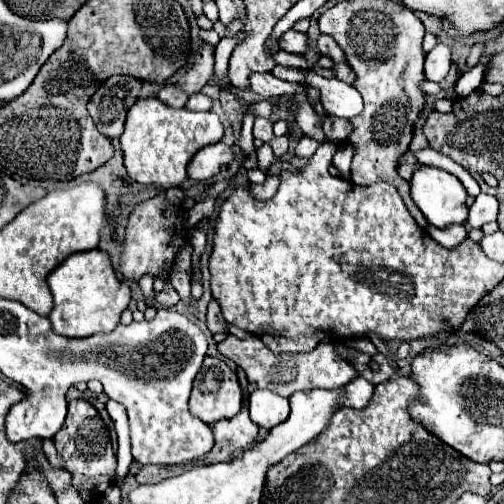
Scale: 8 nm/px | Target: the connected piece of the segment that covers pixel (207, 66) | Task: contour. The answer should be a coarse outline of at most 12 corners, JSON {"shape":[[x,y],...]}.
{"shape":[[202,45],[200,63],[176,83],[186,95],[200,93],[214,73],[214,47]]}

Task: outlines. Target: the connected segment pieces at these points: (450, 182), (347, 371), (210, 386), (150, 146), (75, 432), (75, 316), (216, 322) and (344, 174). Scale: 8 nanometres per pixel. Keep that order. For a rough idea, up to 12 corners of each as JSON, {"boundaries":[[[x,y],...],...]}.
{"boundaries":[[[422,165],[410,179],[430,225],[468,219],[468,193],[454,175]],[[228,335],[218,351],[248,383],[282,397],[332,389],[358,375],[332,343],[274,353]],[[206,357],[190,413],[212,425],[240,411],[236,373]],[[130,107],[120,145],[128,175],[162,189],[224,137],[216,113]],[[82,399],[54,445],[86,503],[116,469],[108,429]],[[100,249],[48,275],[54,333],[114,331],[130,303]],[[216,299],[208,303],[208,329],[226,333],[226,321]],[[348,145],[338,147],[332,165],[342,179],[350,179],[352,155]]]}

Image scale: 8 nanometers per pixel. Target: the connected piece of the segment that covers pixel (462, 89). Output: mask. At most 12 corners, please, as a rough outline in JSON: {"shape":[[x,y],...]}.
{"shape":[[486,65],[466,71],[456,83],[456,95],[468,97],[484,79]]}

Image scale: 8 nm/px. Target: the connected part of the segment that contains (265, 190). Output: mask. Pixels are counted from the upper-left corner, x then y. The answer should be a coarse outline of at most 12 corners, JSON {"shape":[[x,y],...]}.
{"shape":[[266,177],[262,185],[250,185],[250,193],[260,199],[272,199],[280,179]]}

